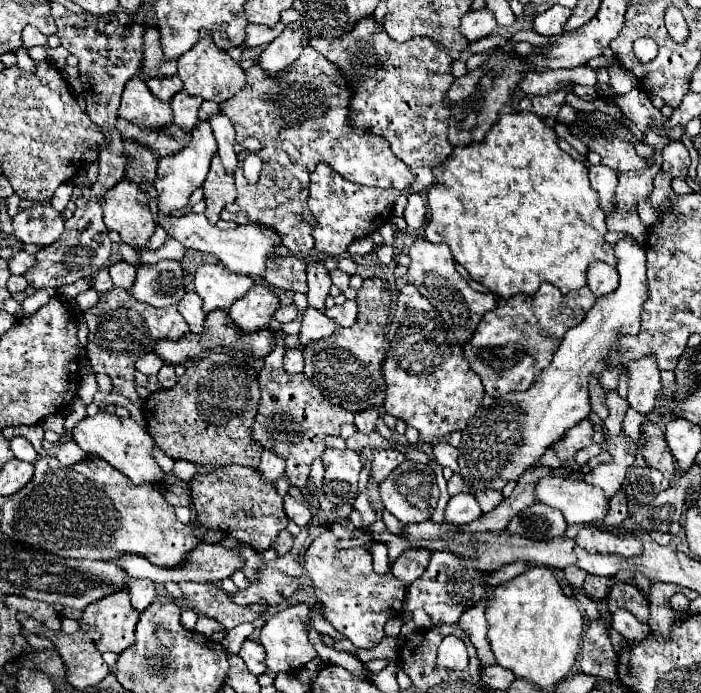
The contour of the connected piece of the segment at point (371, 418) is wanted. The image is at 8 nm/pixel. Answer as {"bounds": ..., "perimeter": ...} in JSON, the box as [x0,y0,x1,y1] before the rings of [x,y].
{"bounds":[355,408,379,432],"perimeter":[[[373,408],[363,410],[363,412],[357,412],[355,414],[355,426],[357,426],[359,432],[373,432],[377,418],[379,418],[379,412],[373,410]]]}

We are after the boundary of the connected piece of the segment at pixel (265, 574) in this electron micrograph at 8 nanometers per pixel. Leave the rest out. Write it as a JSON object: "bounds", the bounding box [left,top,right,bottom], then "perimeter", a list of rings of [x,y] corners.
{"bounds":[229,568,299,606],"perimeter":[[[263,568],[257,572],[257,582],[249,582],[247,590],[229,594],[235,604],[269,604],[277,606],[299,588],[299,580],[287,578],[275,568]]]}

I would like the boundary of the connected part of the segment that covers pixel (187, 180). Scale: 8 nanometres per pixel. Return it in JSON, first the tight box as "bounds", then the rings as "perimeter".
{"bounds":[155,122,217,218],"perimeter":[[[201,122],[195,126],[193,138],[191,138],[187,148],[183,148],[179,154],[165,156],[159,160],[157,180],[155,180],[155,186],[159,186],[157,214],[155,214],[157,218],[171,218],[175,210],[181,210],[183,206],[187,206],[191,192],[203,184],[203,180],[209,172],[209,162],[211,162],[215,152],[217,152],[217,142],[215,142],[215,136],[211,132],[211,126],[207,122]]]}

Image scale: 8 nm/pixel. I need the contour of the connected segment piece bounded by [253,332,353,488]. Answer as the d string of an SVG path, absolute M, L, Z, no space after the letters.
M277 332L277 344L273 352L265 356L263 370L259 372L261 402L253 424L253 438L263 448L275 450L279 456L283 456L287 462L285 474L289 474L291 486L303 488L311 472L311 462L325 450L325 438L331 434L337 436L341 424L353 422L353 414L325 398L305 374L289 374L283 368L285 350L285 334Z

